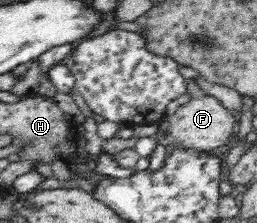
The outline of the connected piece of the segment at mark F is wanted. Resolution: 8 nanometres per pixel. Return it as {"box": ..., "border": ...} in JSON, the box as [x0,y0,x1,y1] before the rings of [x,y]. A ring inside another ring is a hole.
{"box":[169,95,235,151],"border":[[[203,95],[191,98],[187,103],[177,108],[169,116],[170,133],[180,145],[199,151],[211,151],[221,145],[226,145],[230,136],[233,136],[235,116],[213,96]]]}

